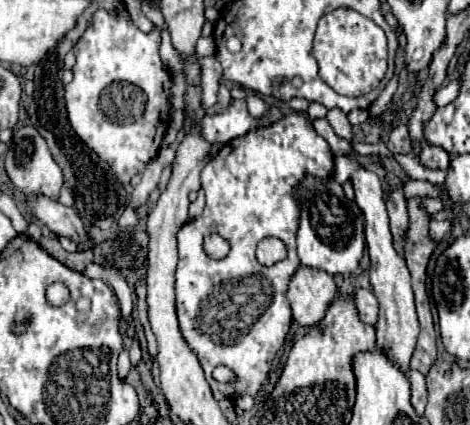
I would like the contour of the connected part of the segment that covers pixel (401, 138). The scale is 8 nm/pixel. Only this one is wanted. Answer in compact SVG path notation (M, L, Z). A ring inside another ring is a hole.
M397 126L397 128L391 132L387 146L389 146L389 150L395 152L395 154L409 154L409 152L413 150L413 146L411 146L411 138L409 138L407 126Z

